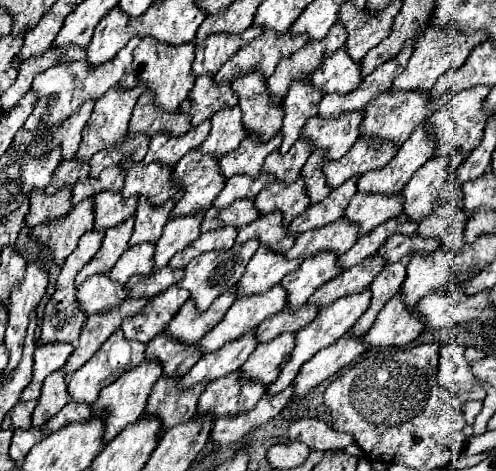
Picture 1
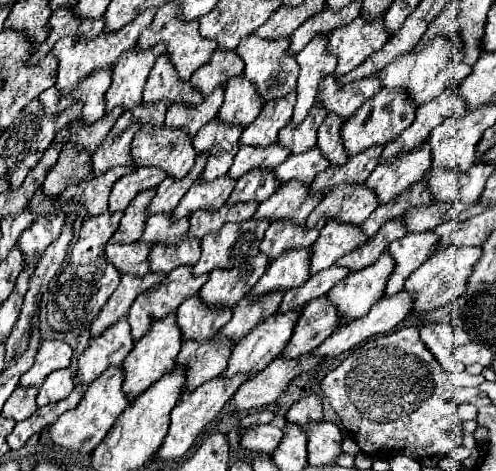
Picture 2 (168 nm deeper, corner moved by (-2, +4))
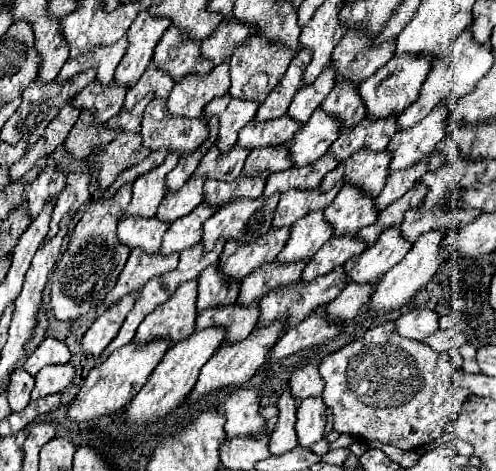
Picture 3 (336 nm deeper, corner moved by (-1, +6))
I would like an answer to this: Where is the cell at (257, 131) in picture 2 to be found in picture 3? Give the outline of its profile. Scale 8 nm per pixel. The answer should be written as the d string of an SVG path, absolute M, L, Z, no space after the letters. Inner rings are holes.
M301 50L297 54L297 58L291 60L285 76L281 78L281 82L269 92L269 96L265 98L265 102L261 104L261 108L257 110L257 116L255 120L273 120L273 118L279 118L287 112L289 108L289 102L293 100L301 80L303 80L303 72L309 64L309 50Z

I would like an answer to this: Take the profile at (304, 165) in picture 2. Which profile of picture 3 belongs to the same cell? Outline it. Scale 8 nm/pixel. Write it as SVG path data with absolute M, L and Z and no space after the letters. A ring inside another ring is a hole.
M317 108L311 114L309 122L305 122L305 126L301 126L293 136L293 142L289 146L293 164L307 166L319 160L339 138L339 130L341 122L337 122L337 118L329 118L329 114Z

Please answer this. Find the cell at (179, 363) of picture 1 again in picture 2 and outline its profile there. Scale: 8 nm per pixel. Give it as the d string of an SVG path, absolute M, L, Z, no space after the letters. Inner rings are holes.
M198 296L188 298L184 304L178 306L176 310L176 322L182 332L182 340L198 340L204 344L210 340L220 328L230 320L232 310L214 310L204 308Z

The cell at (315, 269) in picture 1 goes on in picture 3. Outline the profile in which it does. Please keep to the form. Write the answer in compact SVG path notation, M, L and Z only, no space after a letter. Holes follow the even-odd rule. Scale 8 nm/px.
M343 186L335 202L325 210L325 218L333 224L335 234L357 234L361 228L373 224L377 216L375 198L361 194L357 186Z

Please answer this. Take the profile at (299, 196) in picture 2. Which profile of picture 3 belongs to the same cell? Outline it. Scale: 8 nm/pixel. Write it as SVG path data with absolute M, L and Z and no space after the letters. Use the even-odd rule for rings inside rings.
M327 152L317 162L313 162L313 166L305 166L301 170L297 170L293 166L291 170L271 174L267 178L263 196L271 196L273 192L287 192L287 190L311 190L311 188L319 186L323 176L327 172L331 172L335 166L337 166L337 162L335 162L333 154Z

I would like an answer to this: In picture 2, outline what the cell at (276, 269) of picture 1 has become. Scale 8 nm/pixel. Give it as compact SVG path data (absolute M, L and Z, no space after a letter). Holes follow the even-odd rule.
M274 220L274 222L270 222L270 228L266 230L266 236L264 236L262 244L260 244L260 252L266 254L268 260L272 262L278 256L282 256L286 250L310 248L310 244L316 242L320 230L322 228L314 228L314 230L306 232L298 224Z

